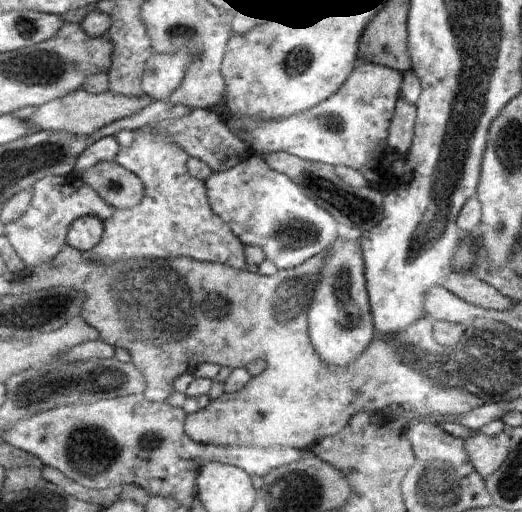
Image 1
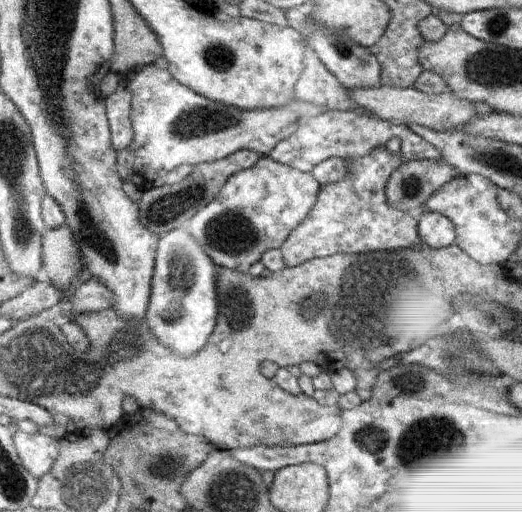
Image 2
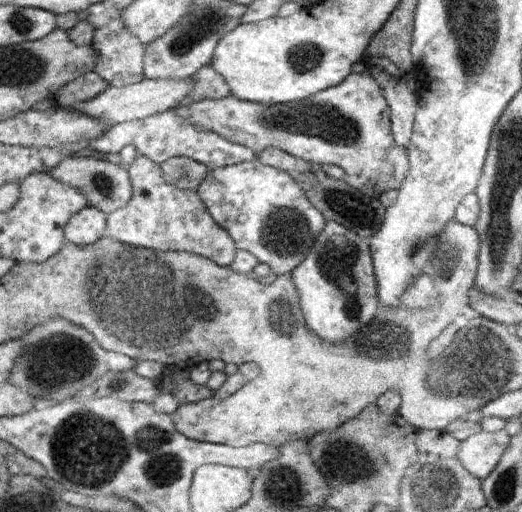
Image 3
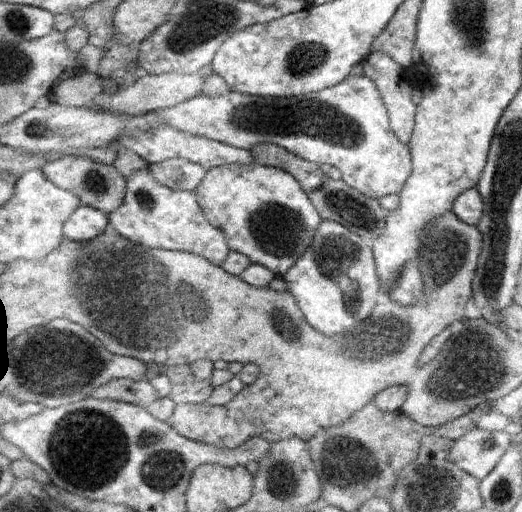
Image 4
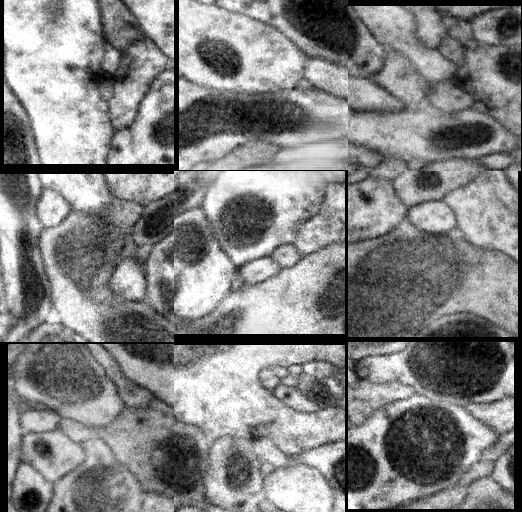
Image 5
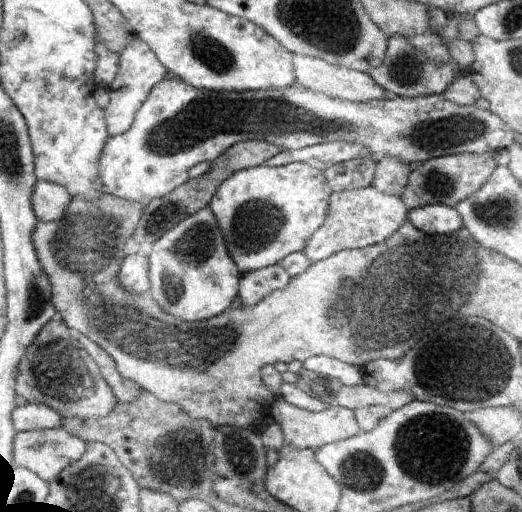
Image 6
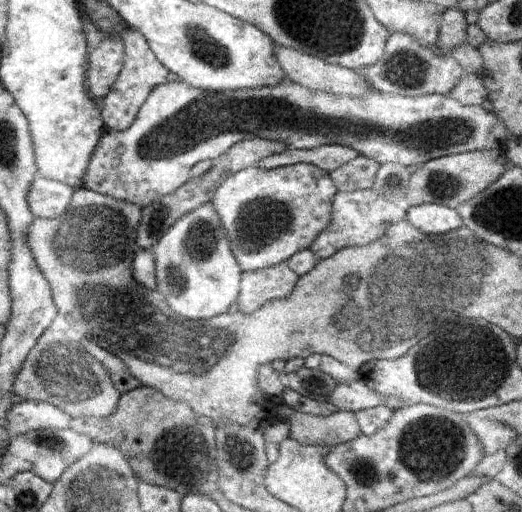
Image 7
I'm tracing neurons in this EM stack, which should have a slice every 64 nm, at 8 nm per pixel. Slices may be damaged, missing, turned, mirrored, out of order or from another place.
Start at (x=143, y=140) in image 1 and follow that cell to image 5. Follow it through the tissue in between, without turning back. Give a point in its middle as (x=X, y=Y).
(x=370, y=209)

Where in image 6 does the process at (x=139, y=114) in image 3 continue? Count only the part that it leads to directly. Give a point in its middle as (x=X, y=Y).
(x=348, y=85)

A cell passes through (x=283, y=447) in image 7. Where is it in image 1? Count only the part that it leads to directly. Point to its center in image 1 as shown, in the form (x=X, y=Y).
(x=226, y=492)

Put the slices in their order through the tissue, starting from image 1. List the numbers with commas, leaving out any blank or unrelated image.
1, 2, 3, 4, 5, 6, 7

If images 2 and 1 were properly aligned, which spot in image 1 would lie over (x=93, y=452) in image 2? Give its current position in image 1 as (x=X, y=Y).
(x=428, y=452)

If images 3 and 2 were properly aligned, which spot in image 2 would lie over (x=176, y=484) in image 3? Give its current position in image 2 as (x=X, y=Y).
(x=345, y=484)

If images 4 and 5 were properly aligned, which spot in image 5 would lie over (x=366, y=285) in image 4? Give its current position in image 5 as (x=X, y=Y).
(x=155, y=288)

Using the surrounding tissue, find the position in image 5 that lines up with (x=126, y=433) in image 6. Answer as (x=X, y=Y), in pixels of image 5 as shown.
(x=133, y=435)

